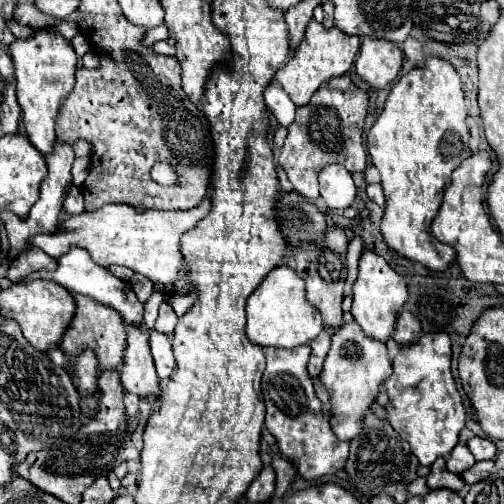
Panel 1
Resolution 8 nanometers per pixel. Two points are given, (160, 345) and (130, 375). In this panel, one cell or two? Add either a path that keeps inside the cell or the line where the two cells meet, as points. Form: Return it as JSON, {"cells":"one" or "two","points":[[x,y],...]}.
{"cells":"two","points":[[149,331],[150,350],[157,370],[157,375],[159,376],[160,380]]}

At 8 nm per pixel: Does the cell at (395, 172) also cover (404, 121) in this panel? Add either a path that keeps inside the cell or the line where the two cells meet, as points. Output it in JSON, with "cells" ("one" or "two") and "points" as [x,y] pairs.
{"cells":"one","points":[[398,170]]}

